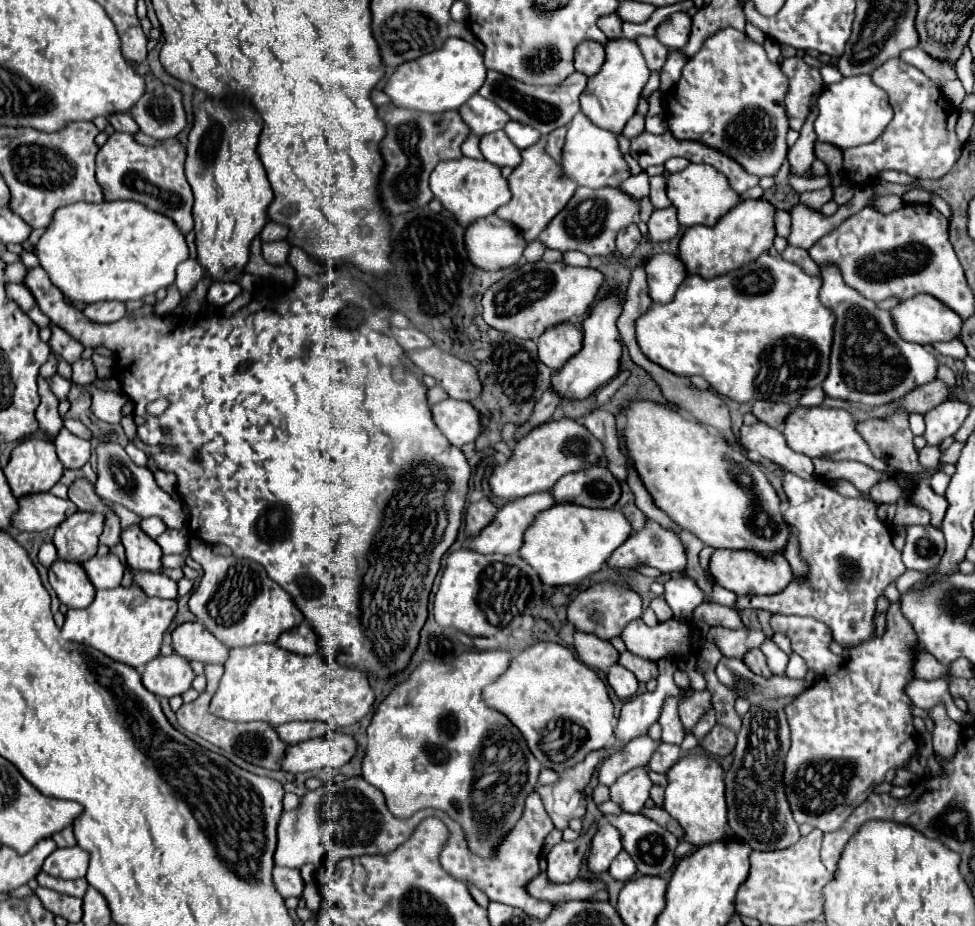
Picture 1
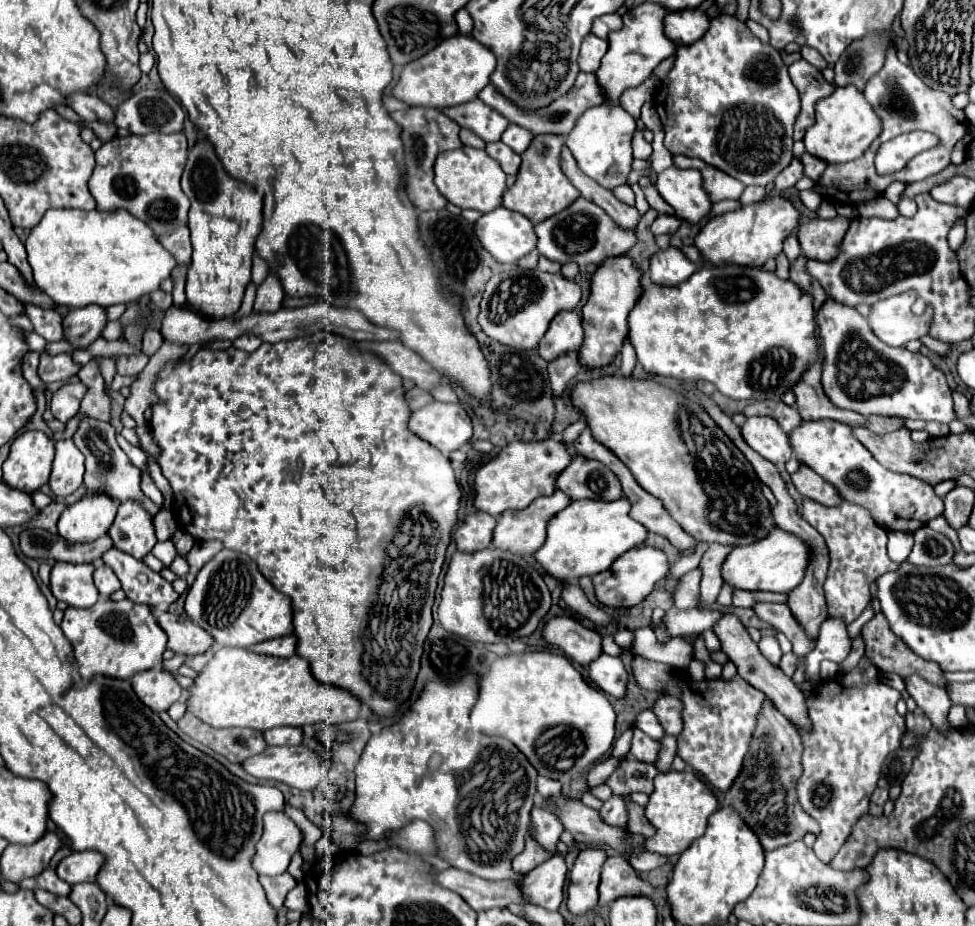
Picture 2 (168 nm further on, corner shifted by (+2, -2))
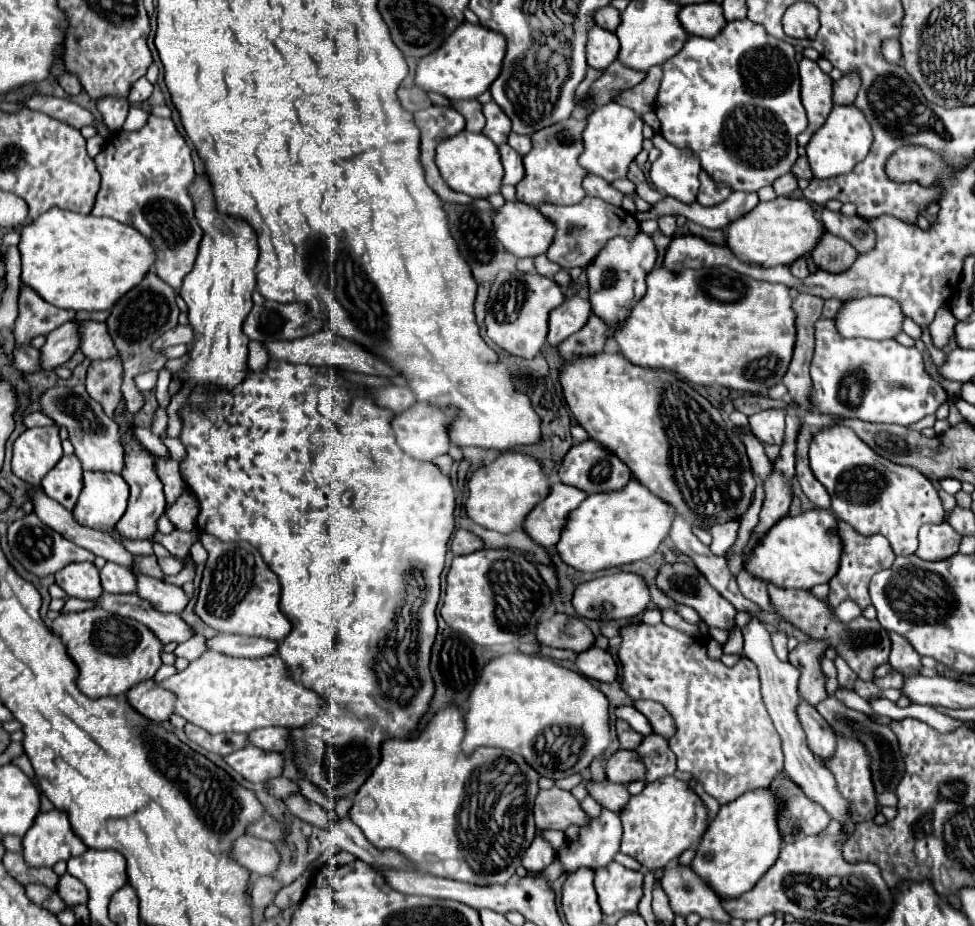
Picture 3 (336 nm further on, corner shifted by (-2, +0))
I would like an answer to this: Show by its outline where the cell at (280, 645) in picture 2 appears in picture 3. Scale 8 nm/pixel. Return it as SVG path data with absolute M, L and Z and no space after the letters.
M220 634L210 640L210 650L218 650L222 654L240 658L262 658L266 654L274 654L278 650L278 642L266 638Z

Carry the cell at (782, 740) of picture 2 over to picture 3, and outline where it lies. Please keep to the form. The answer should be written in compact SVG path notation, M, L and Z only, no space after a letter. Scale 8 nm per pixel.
M780 772L768 790L778 796L778 830L782 834L784 844L816 836L820 830L824 830L830 822L830 814L824 812L820 804L810 800L798 784L790 782L784 772Z

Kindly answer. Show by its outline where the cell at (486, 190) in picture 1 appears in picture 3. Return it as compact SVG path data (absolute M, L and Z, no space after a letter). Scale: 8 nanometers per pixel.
M460 132L454 138L446 138L440 142L436 150L436 166L444 178L444 182L470 198L490 198L492 194L498 194L502 188L504 168L500 162L498 148L484 136L484 134L470 134Z

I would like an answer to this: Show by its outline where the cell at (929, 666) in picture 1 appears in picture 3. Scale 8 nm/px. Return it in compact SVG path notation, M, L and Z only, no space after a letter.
M768 586L770 600L774 600L774 608L778 608L776 614L786 618L790 624L798 626L806 636L810 638L824 638L838 650L838 656L842 656L848 666L860 676L860 680L874 680L874 668L888 664L888 654L890 654L890 636L888 632L878 624L878 620L868 620L864 616L842 624L832 608L824 602L814 598L808 590L782 590L776 586Z

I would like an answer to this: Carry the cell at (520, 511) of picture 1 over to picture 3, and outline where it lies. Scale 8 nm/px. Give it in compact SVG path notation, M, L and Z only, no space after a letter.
M554 482L550 496L542 500L524 522L524 532L540 546L554 546L560 540L560 530L564 528L566 516L574 506L578 506L588 494L574 486Z

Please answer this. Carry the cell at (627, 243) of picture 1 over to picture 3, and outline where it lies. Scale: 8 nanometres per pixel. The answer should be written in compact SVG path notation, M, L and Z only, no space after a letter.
M586 174L584 176L584 182L582 182L582 188L586 192L586 196L596 196L596 198L602 198L606 200L608 204L616 204L616 206L622 206L622 196L614 186L610 186L606 180L594 176L594 174Z

